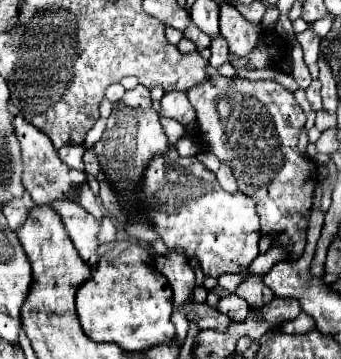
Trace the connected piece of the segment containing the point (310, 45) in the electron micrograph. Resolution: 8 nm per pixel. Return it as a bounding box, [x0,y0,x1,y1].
[295,25,321,65]

